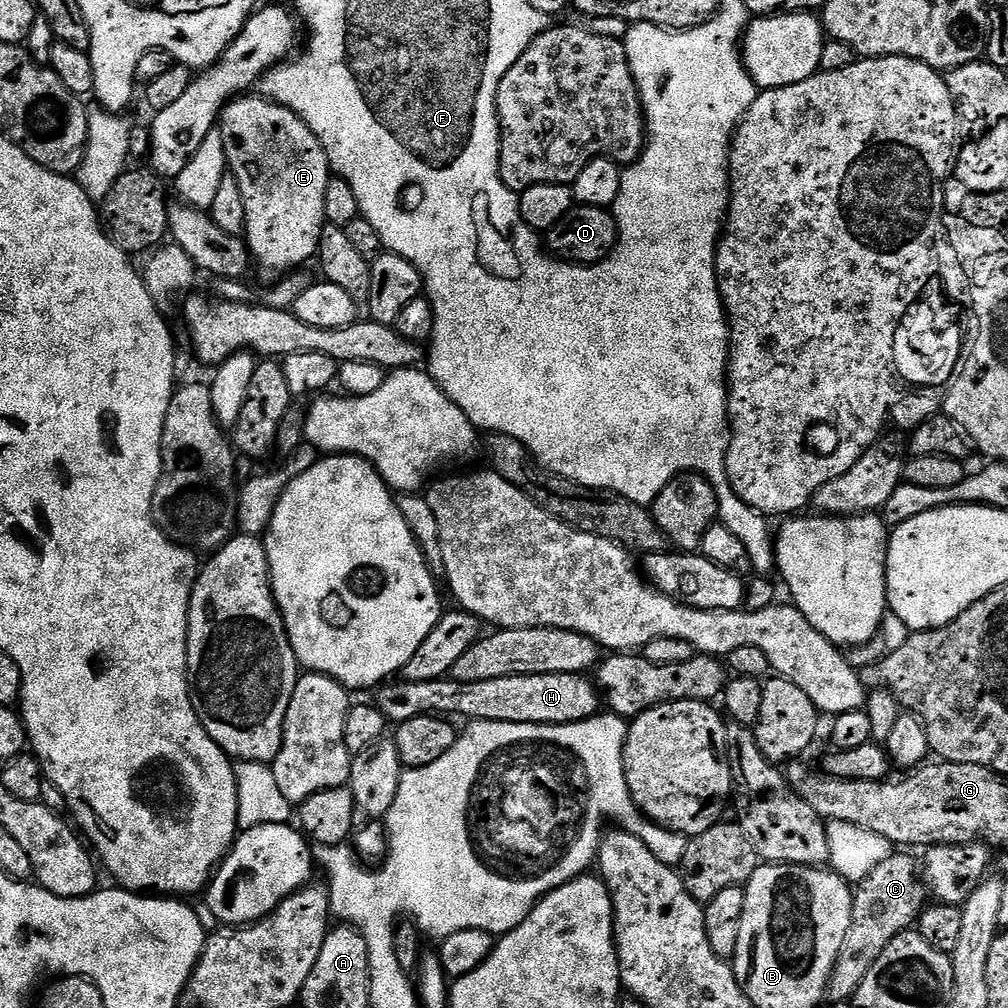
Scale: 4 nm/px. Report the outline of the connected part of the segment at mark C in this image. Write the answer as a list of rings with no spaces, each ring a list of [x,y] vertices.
[[[893,854],[878,866],[861,884],[855,885],[850,914],[850,930],[846,930],[846,942],[836,959],[832,977],[828,983],[827,999],[836,1004],[847,1005],[862,986],[870,966],[878,962],[882,950],[890,946],[894,937],[909,931],[919,921],[926,907],[926,885],[918,871],[918,864],[908,856]]]

